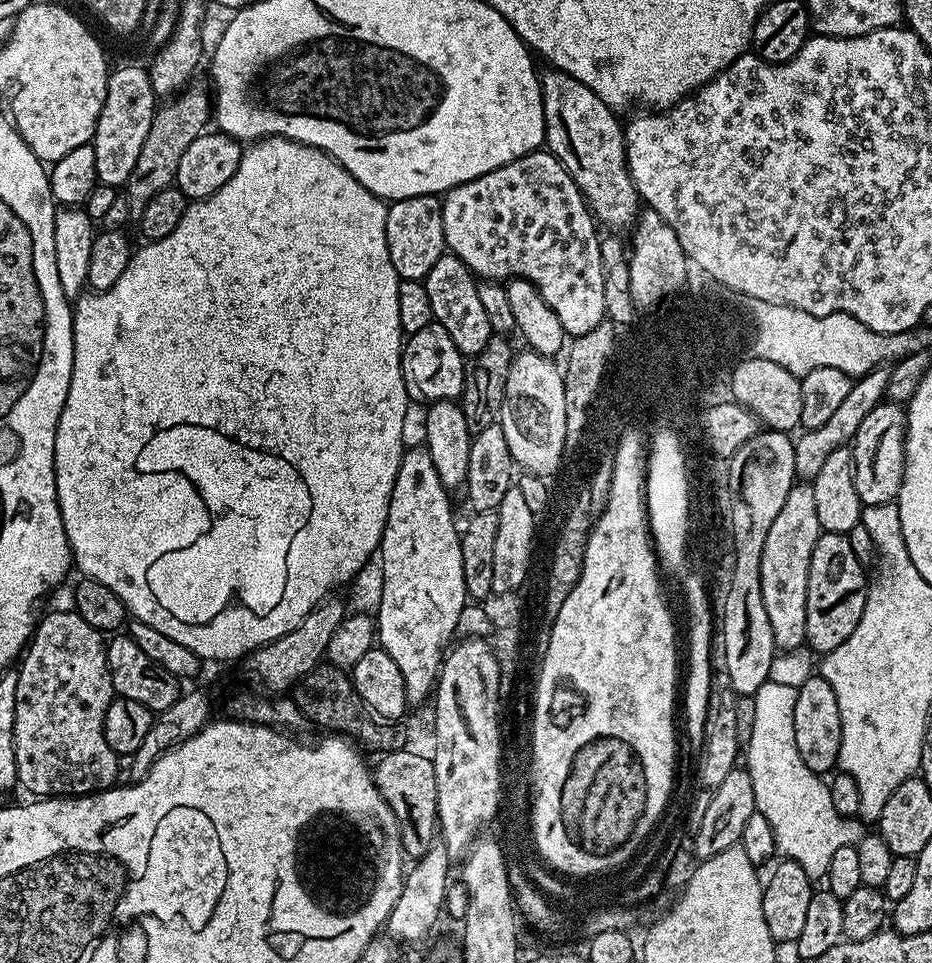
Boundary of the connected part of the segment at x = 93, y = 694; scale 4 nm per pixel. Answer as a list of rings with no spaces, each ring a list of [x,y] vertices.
[[[75,610],[68,612],[52,612],[49,616],[41,615],[35,625],[32,639],[23,653],[18,664],[18,690],[16,691],[16,709],[14,710],[14,754],[16,755],[16,779],[19,787],[26,791],[33,792],[31,795],[36,798],[67,798],[70,796],[90,796],[94,792],[103,792],[104,789],[113,787],[116,780],[116,763],[118,757],[114,750],[106,742],[104,733],[104,719],[110,702],[114,699],[112,683],[110,682],[110,670],[106,662],[106,640],[101,632],[86,618],[82,618]]]

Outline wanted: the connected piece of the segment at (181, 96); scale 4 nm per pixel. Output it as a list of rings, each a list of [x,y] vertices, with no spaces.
[[[191,81],[177,96],[165,101],[156,111],[150,132],[146,134],[142,151],[138,154],[137,165],[131,170],[130,178],[124,185],[124,195],[129,200],[134,214],[144,209],[150,198],[154,198],[159,190],[175,183],[183,153],[190,143],[209,127],[214,108],[212,94],[205,81],[198,81]]]

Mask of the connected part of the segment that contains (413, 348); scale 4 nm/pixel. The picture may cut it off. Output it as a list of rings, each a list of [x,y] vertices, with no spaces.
[[[435,322],[422,326],[422,330],[411,333],[403,341],[400,354],[402,378],[406,382],[409,401],[455,400],[464,394],[464,377],[466,375],[466,358],[454,346],[446,326]]]

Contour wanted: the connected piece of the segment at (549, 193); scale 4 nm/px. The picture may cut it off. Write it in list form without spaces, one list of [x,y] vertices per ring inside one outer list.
[[[548,150],[527,152],[525,156],[510,162],[506,166],[498,166],[470,182],[462,182],[458,186],[454,186],[448,192],[443,193],[440,213],[442,214],[444,243],[451,255],[462,258],[462,262],[466,262],[469,270],[479,277],[480,280],[508,282],[515,277],[520,277],[530,281],[540,291],[542,298],[546,298],[546,306],[550,306],[554,310],[554,314],[558,314],[558,322],[562,322],[565,333],[569,337],[582,336],[588,331],[594,330],[595,327],[598,327],[606,319],[605,283],[603,281],[602,254],[600,253],[602,236],[601,233],[596,233],[597,221],[594,219],[593,211],[590,209],[588,201],[585,200],[584,194],[580,192],[574,182],[574,178],[567,172],[566,166]]]

